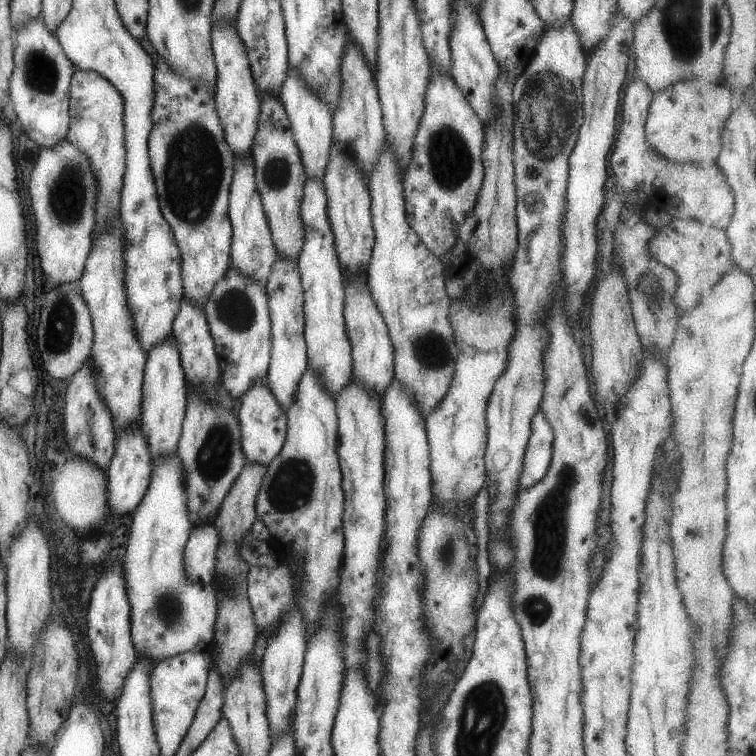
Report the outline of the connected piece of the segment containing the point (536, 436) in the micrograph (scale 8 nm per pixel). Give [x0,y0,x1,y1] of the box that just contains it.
[517,411,553,488]

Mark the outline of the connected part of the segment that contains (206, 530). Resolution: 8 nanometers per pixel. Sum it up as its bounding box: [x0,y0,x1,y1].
[183,523,221,583]

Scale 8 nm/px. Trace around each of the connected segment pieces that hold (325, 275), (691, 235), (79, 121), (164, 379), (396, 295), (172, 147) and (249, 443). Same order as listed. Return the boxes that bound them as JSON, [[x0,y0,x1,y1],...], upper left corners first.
[[297,178,351,394],[647,218,734,313],[65,70,124,237],[141,335,187,459],[366,140,457,419],[147,57,233,306],[237,378,286,462]]

